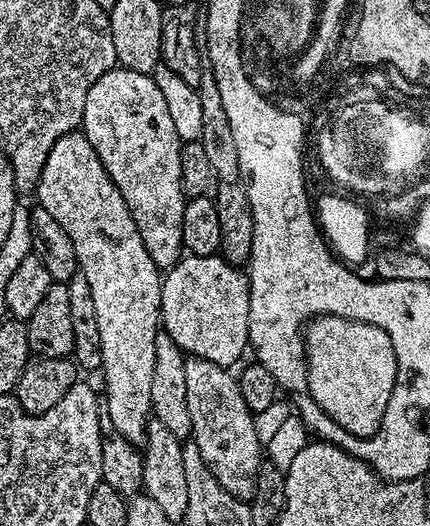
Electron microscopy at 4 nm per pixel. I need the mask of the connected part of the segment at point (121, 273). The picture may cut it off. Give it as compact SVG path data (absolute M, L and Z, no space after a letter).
M83 131L67 132L50 150L46 162L42 166L40 181L34 193L39 207L45 208L70 234L70 242L74 242L74 254L79 275L86 278L90 286L90 298L94 298L94 315L98 318L98 338L102 350L100 368L104 372L104 392L108 395L106 404L106 420L111 431L122 434L129 443L143 445L148 435L148 421L152 416L150 402L150 382L154 378L154 338L161 331L160 319L160 286L161 269L146 254L146 246L142 246L142 238L134 226L134 218L122 198L122 194L114 186L114 182L106 174L96 151L84 136Z

